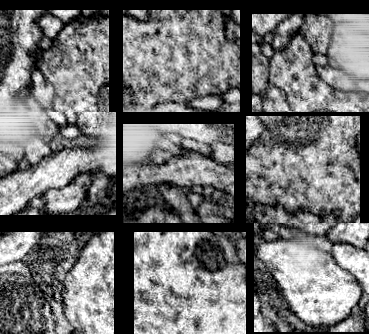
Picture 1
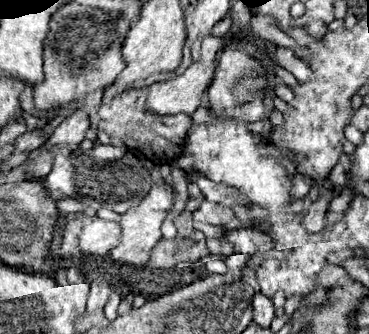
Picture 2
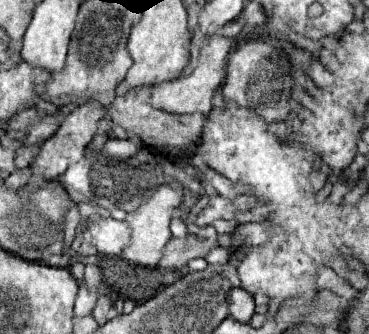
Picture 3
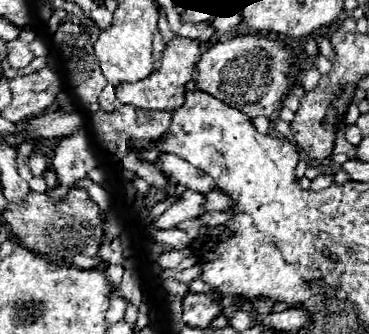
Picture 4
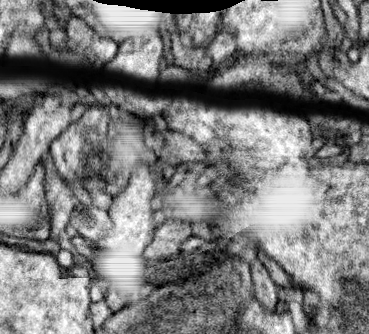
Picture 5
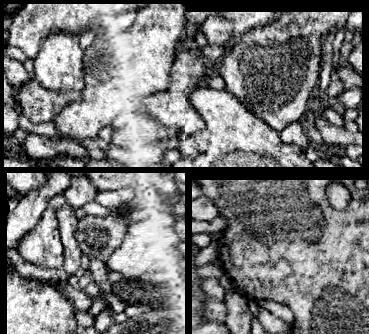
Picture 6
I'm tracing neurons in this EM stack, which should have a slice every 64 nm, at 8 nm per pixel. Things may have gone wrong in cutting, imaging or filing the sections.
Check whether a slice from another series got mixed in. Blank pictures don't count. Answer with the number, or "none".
1

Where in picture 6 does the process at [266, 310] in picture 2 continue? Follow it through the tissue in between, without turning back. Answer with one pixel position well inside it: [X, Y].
[239, 318]

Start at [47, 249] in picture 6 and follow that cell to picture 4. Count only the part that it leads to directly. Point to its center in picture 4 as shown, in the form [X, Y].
[70, 227]

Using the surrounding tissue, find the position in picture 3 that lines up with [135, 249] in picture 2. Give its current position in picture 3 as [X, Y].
[147, 248]

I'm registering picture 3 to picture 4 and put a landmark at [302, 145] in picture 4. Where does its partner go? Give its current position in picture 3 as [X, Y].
[324, 148]

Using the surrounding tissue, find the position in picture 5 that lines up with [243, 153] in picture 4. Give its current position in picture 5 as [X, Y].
[249, 131]

